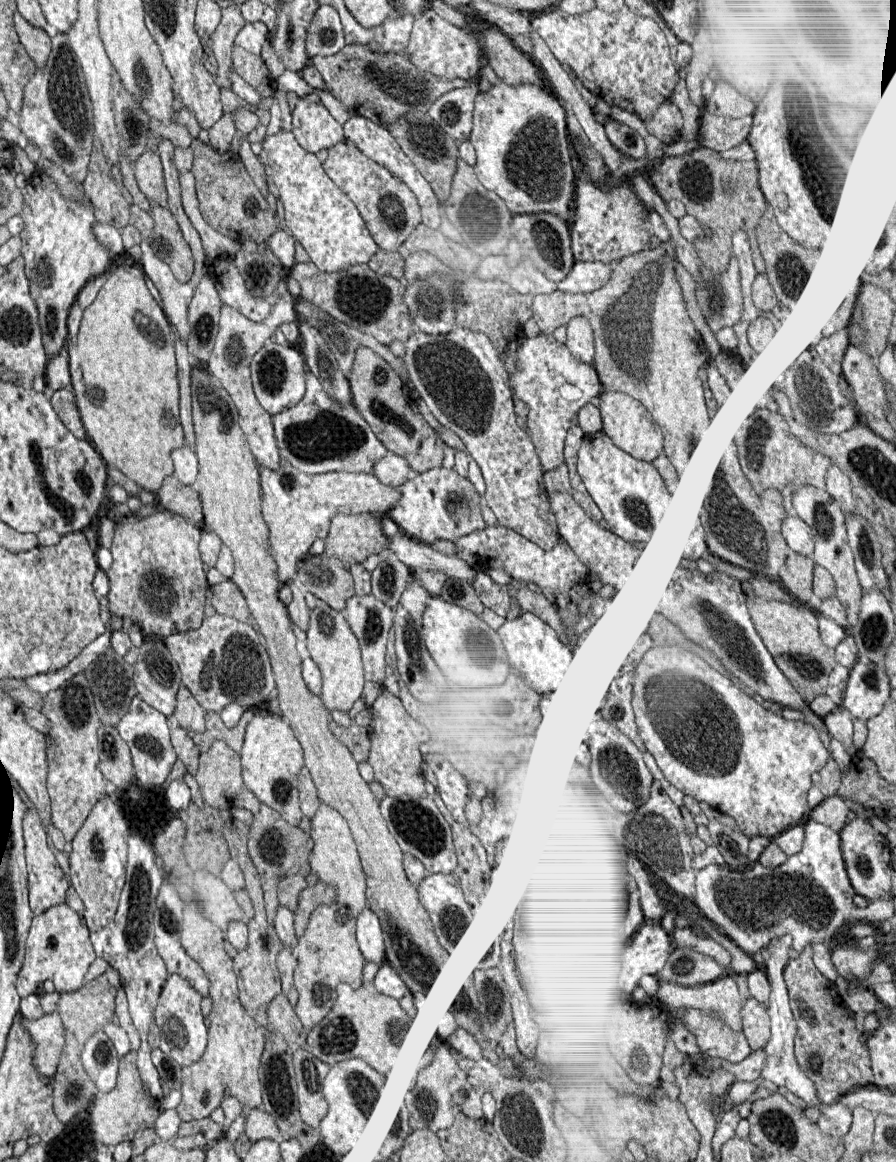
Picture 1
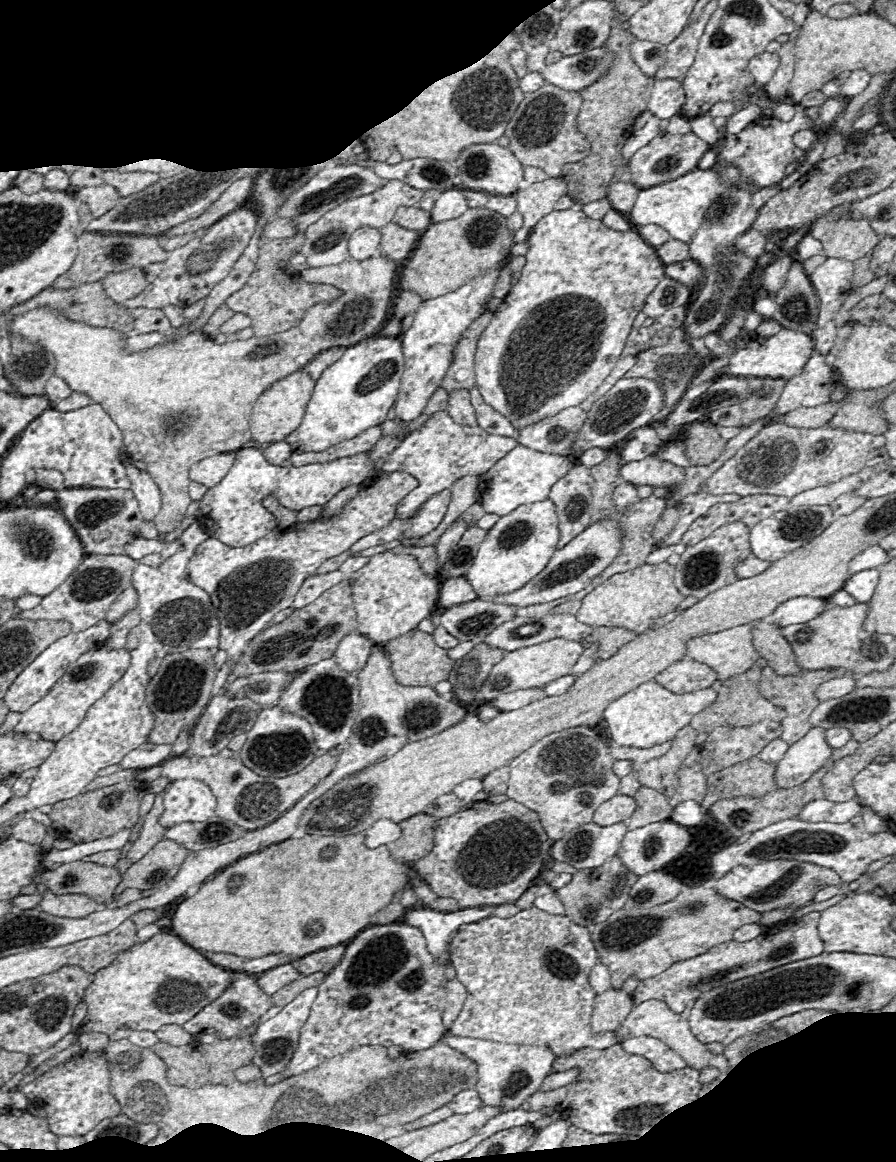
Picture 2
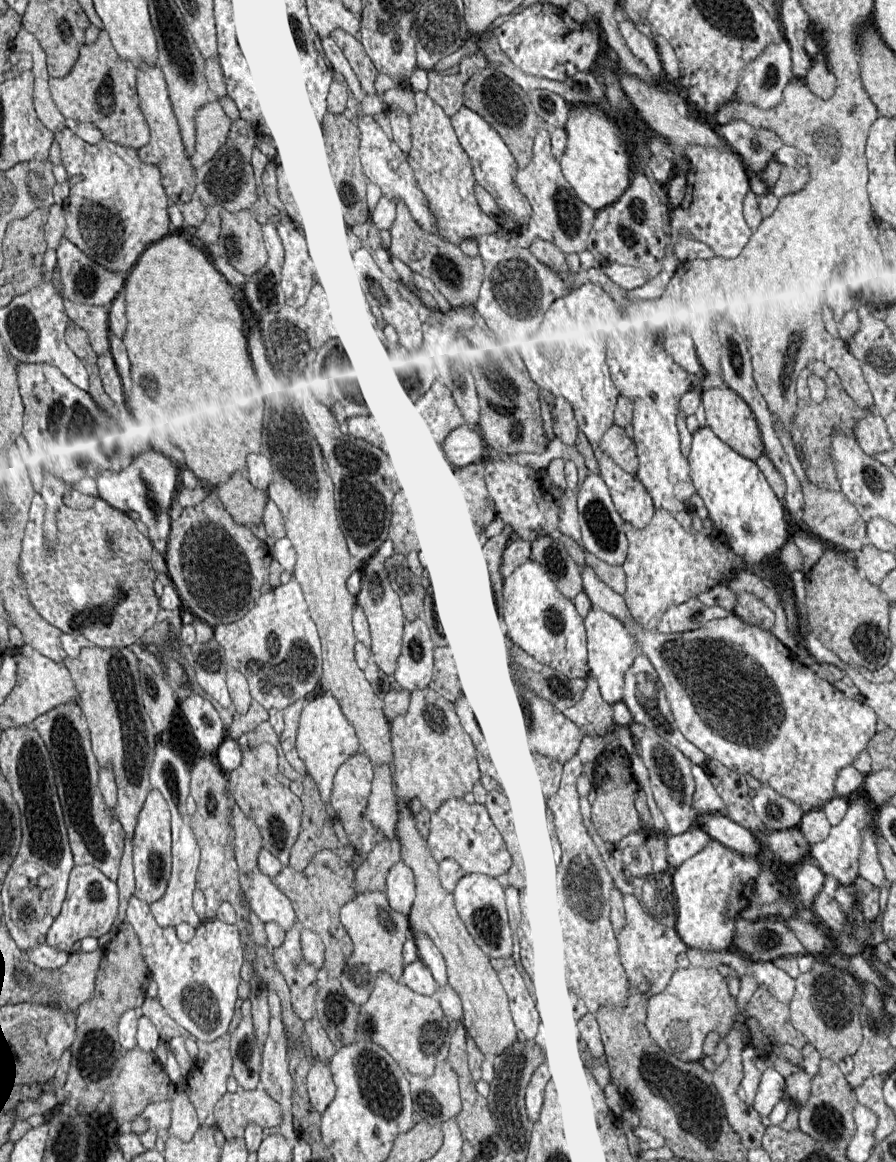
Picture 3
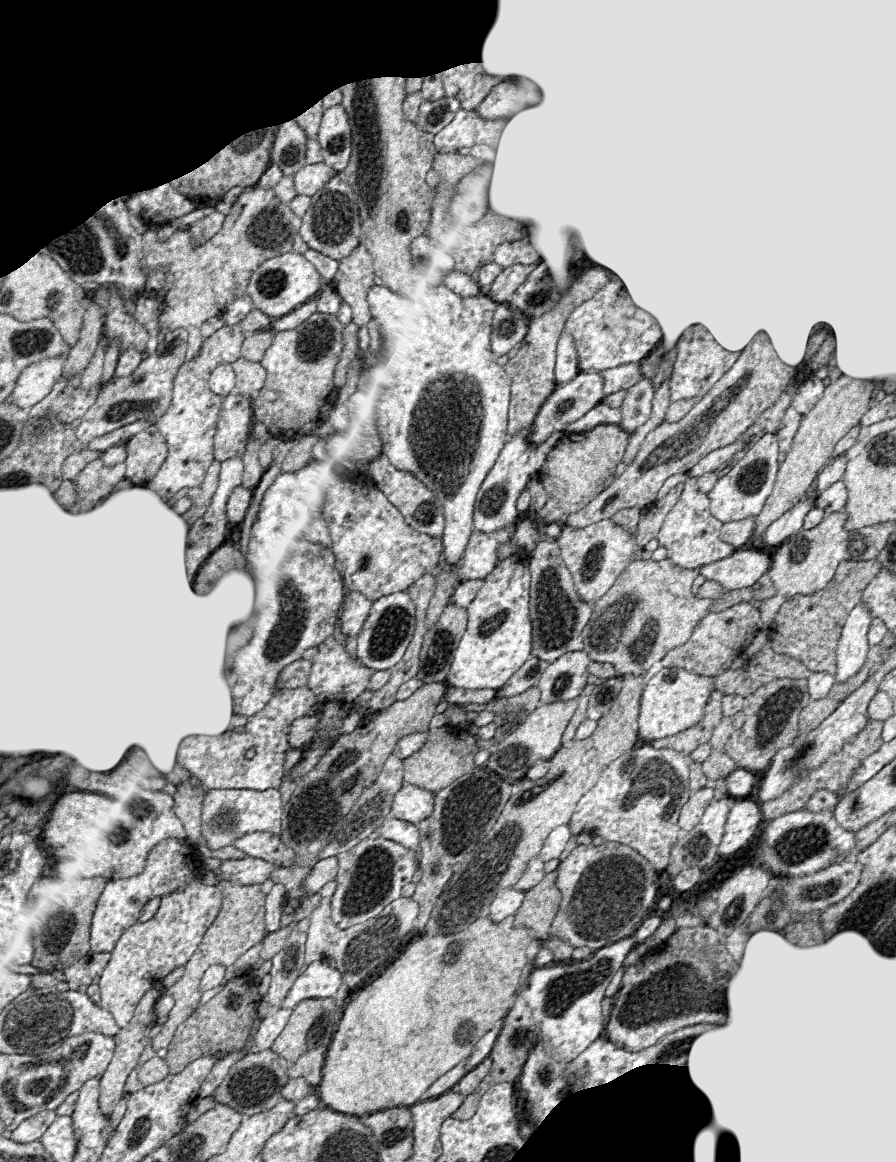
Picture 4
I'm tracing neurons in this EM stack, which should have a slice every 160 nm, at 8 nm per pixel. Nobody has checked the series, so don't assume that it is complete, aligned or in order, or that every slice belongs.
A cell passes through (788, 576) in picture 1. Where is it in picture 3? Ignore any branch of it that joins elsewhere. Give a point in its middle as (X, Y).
(872, 565)

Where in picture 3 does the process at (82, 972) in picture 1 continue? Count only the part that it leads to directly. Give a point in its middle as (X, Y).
(91, 908)

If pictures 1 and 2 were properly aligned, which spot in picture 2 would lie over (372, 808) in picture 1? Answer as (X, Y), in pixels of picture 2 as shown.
(690, 613)

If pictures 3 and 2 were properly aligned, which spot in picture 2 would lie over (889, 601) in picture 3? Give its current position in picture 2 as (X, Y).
(430, 216)

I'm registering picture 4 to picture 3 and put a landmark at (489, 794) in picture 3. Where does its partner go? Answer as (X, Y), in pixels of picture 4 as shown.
(639, 540)

